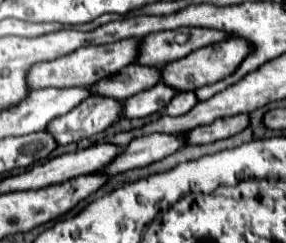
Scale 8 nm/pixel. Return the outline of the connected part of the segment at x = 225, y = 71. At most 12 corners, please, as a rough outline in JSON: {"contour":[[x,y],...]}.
{"contour":[[241,37],[163,67],[163,83],[195,91],[229,77],[253,45]]}

